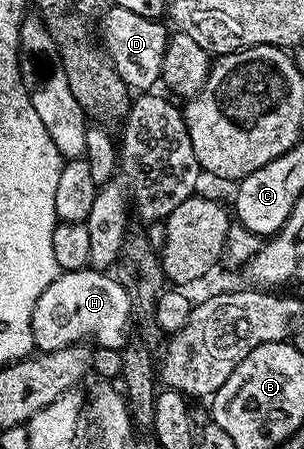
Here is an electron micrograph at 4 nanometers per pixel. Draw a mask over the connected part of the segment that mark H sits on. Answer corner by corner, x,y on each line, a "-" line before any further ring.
91,267
61,272
33,307
34,346
41,352
55,351
92,338
97,346
121,350
130,339
128,327
132,316
127,290
109,272

